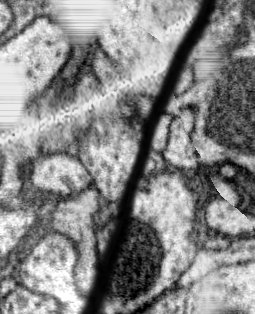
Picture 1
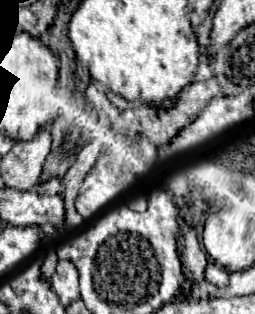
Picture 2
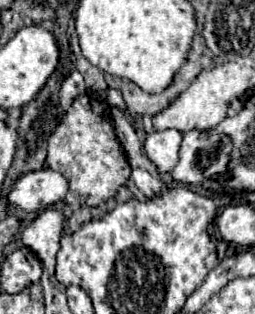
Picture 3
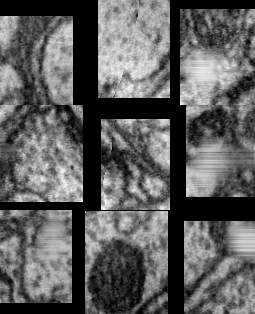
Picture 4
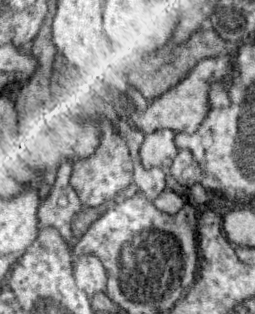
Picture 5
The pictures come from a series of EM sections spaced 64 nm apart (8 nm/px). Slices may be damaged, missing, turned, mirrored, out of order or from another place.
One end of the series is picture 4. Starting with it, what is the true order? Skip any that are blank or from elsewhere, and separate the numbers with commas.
4, 3, 1, 2, 5

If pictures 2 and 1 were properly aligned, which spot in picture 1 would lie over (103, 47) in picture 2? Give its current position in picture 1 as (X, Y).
(115, 23)

